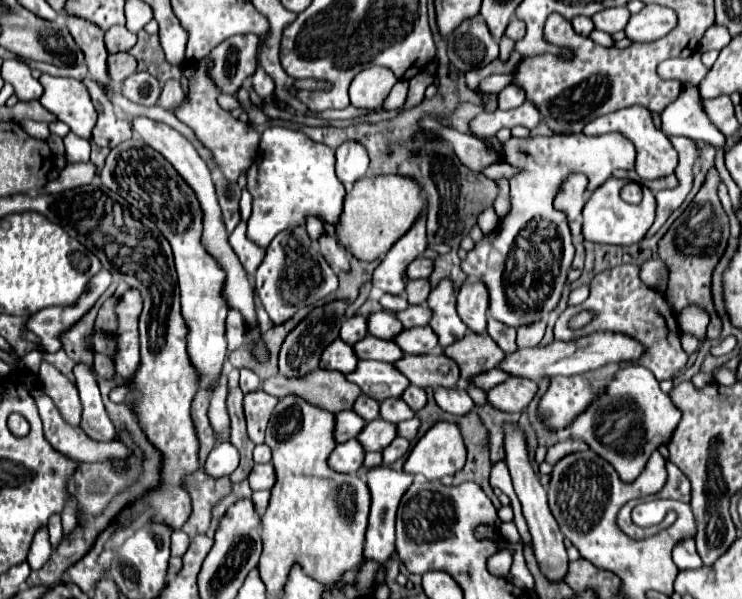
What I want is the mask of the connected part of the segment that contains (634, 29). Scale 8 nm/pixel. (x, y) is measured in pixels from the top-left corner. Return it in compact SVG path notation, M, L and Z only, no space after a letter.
M649 4L641 12L633 14L625 26L625 36L631 42L653 42L673 30L677 16L671 8Z

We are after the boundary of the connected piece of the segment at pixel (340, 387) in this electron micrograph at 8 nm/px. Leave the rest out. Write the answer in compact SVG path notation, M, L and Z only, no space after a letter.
M319 368L301 378L285 378L277 374L263 382L263 390L275 398L285 398L291 394L301 396L305 402L327 412L351 410L355 398L361 394L359 386L345 380L343 374Z

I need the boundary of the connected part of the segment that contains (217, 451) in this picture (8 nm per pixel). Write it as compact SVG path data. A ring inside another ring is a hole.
M225 442L223 446L215 446L211 450L211 454L207 456L203 470L207 476L211 478L221 478L221 476L229 476L239 464L239 454L233 448L231 442Z

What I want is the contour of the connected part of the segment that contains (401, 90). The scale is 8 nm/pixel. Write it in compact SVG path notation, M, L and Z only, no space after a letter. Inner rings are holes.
M399 80L399 84L391 90L391 94L385 100L385 110L395 110L399 106L405 104L405 96L407 96L407 80Z

